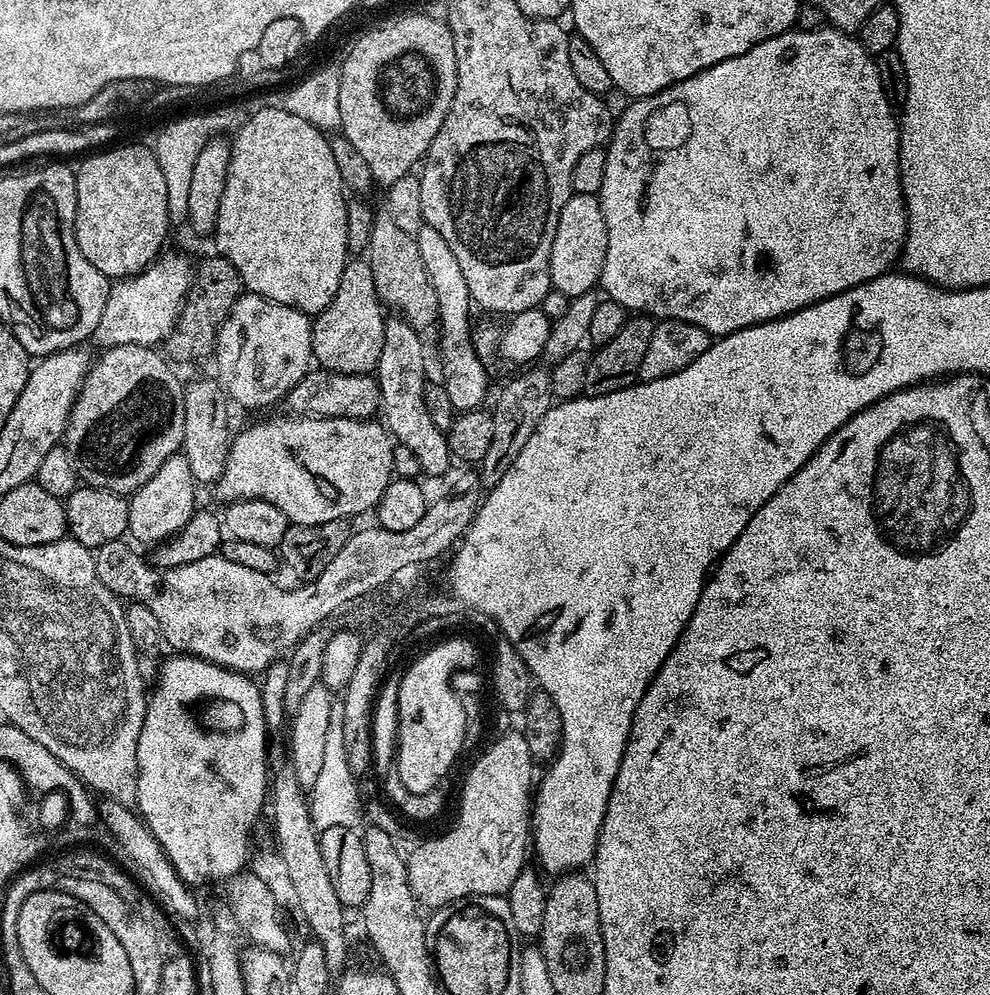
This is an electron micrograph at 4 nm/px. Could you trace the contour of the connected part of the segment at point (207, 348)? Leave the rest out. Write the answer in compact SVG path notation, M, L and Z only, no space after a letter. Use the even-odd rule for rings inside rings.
M212 254L209 260L198 264L188 297L180 307L180 317L176 320L174 330L162 344L167 359L172 362L178 360L182 364L192 364L195 360L206 359L207 356L209 359L216 351L216 339L222 322L226 322L234 302L241 294L238 270L234 270L234 266L225 256Z

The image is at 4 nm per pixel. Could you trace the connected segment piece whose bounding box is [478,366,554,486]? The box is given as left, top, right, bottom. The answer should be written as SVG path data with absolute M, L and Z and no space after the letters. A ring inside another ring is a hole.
M532 366L521 376L516 376L504 389L500 392L500 397L496 400L496 405L490 408L493 418L493 437L490 441L490 448L486 451L486 456L478 463L478 475L480 483L484 486L491 486L502 482L502 474L506 474L506 470L510 470L510 466L514 466L514 458L518 458L518 454L522 454L522 446L526 446L526 442L530 442L530 434L534 434L534 430L538 426L538 422L542 422L542 418L554 403L554 393L552 391L552 377L549 369L536 368L540 366Z

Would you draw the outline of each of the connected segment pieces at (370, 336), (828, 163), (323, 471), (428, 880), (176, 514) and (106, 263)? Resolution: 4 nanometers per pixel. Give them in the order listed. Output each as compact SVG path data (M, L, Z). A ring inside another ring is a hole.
M352 258L338 278L338 294L326 310L315 313L312 320L312 354L315 363L326 371L338 374L366 375L375 373L378 354L382 354L384 341L385 309L374 286L374 270L367 259Z
M831 26L805 32L799 30L783 32L774 38L766 38L758 42L750 50L746 50L746 54L726 58L726 62L718 62L682 82L672 84L658 94L641 96L633 99L629 104L632 105L615 121L612 135L606 145L606 178L602 178L602 190L598 193L602 206L602 218L606 218L606 262L602 266L599 287L604 288L603 295L607 299L618 302L629 313L643 314L657 321L685 320L694 326L702 326L702 330L706 330L709 336L719 338L767 320L776 320L779 316L789 316L791 312L817 304L820 300L830 298L834 294L842 294L859 284L868 284L874 278L883 276L889 271L895 265L892 264L895 260L897 263L904 247L904 235L908 229L908 211L904 209L904 195L900 189L900 126L894 106L884 93L875 59L863 48L855 35L841 32L839 28Z
M285 415L278 417L277 420L264 420L261 424L252 424L249 428L242 429L237 436L235 433L231 437L228 445L228 457L226 458L225 469L222 470L219 480L214 484L214 489L224 499L224 502L234 500L265 500L274 506L278 506L278 510L282 510L282 514L286 514L289 522L294 524L321 524L322 522L330 522L331 520L348 520L349 518L353 518L352 516L362 515L363 512L371 513L382 498L386 486L394 478L392 471L394 441L383 423L377 422L375 419L351 420L346 417Z
M511 728L498 737L467 772L452 828L407 853L407 880L425 909L435 910L470 896L505 895L526 866L534 761L523 731Z
M177 454L166 458L166 462L162 462L154 478L150 478L150 482L146 482L146 486L142 486L137 492L131 493L128 500L127 535L137 545L159 546L172 540L190 522L191 516L198 509L196 489L198 483L191 474L184 455Z
M139 142L128 144L125 148L114 147L85 155L80 168L75 169L76 241L78 250L82 250L86 262L90 262L94 270L109 278L123 278L137 276L161 255L170 221L166 206L166 182L162 179L162 166L158 166L155 151L144 148Z

